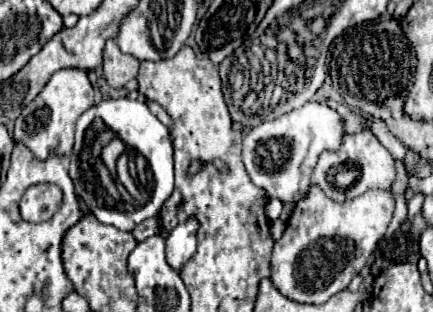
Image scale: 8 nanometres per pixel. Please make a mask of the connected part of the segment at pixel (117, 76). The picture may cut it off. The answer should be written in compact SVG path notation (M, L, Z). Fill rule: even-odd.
M108 40L103 50L103 77L112 88L126 86L138 74L138 60L130 54L120 52L116 40Z

